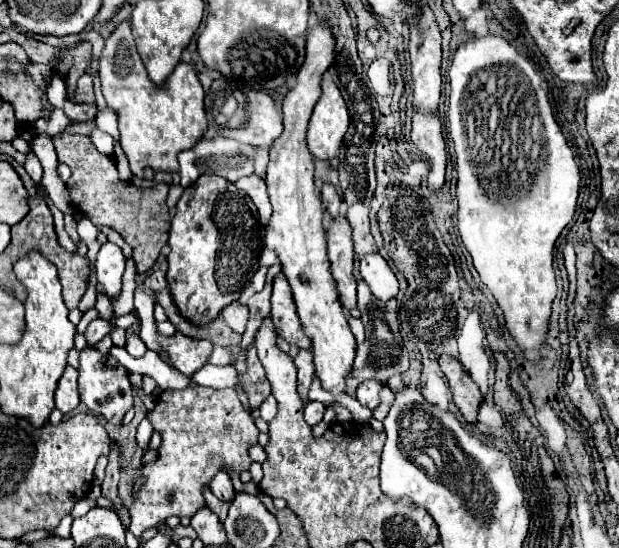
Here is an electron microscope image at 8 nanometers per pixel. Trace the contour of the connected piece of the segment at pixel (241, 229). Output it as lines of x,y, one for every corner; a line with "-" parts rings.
201,176
191,188
187,188
177,202
177,212
171,220
169,232
171,252
167,256
169,270
167,282
173,302
179,314
191,324
209,324
215,320
221,310
239,300
241,290
247,282
251,282
253,274
259,268
259,256
263,250
263,226
259,222
259,214
255,204
241,192
235,184
217,178
217,176

